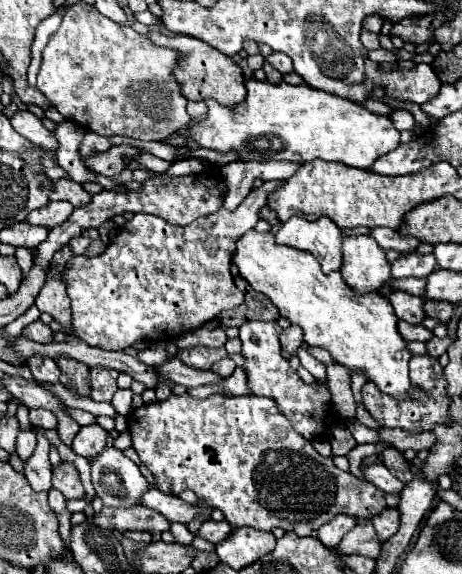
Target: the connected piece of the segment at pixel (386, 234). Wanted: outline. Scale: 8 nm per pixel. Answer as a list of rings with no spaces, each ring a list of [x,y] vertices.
[[[372,228],[370,236],[378,242],[378,246],[382,250],[396,250],[396,252],[408,252],[408,250],[416,250],[418,240],[416,238],[402,238],[396,230],[392,228]]]

